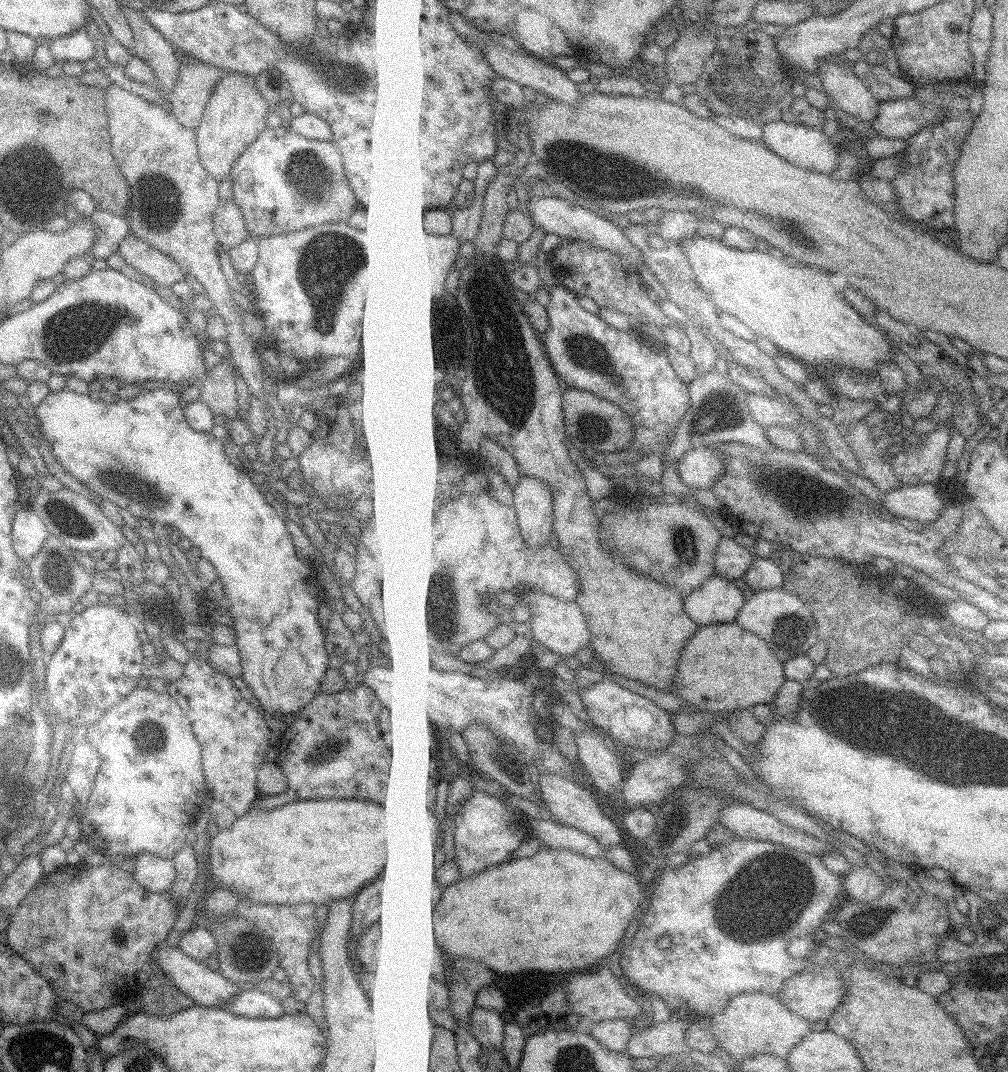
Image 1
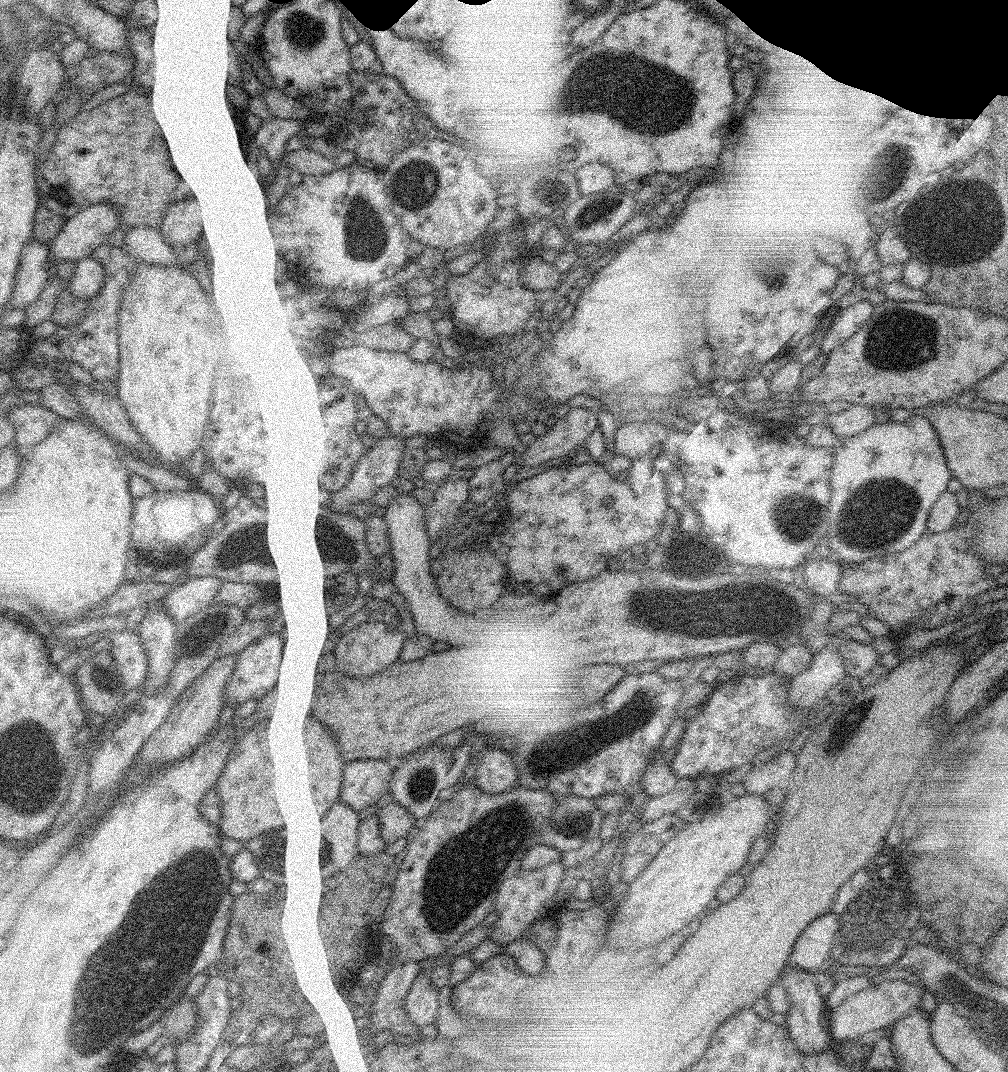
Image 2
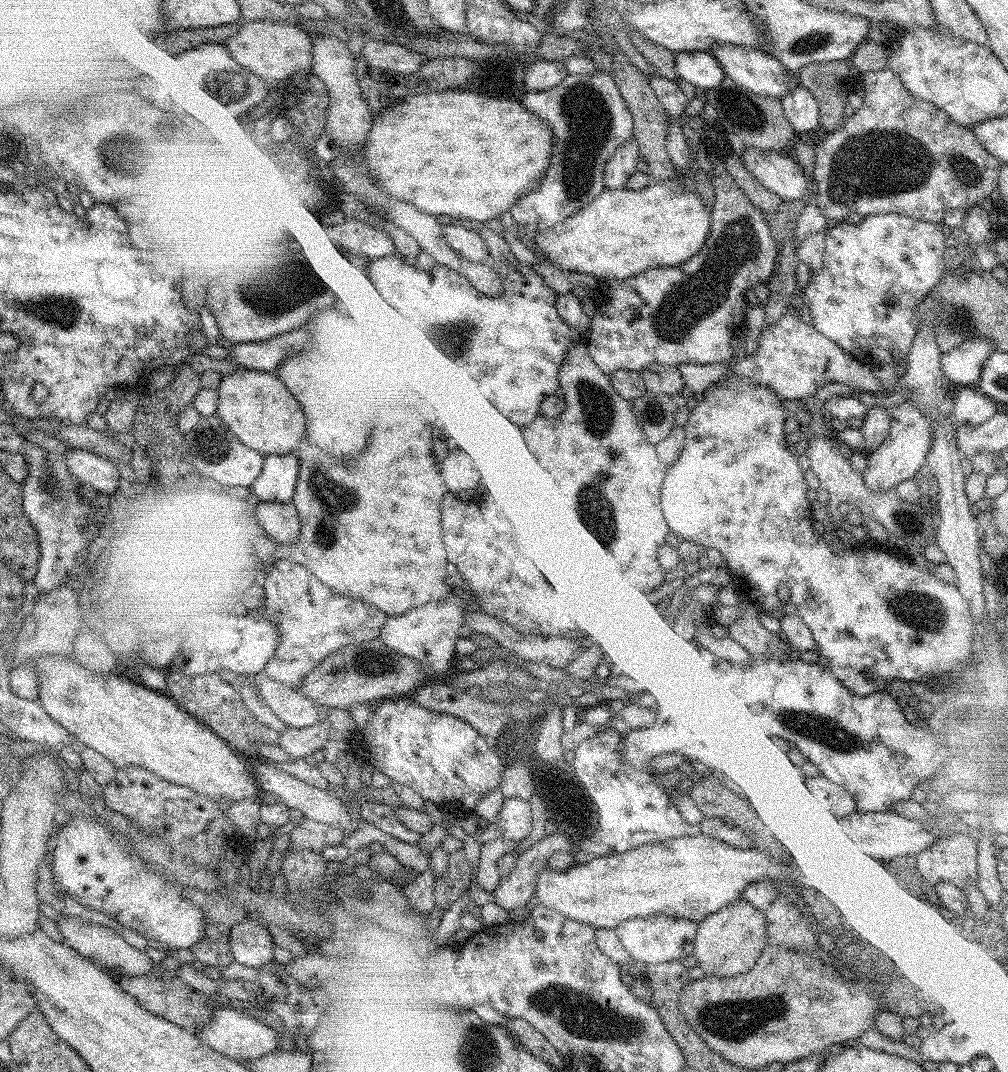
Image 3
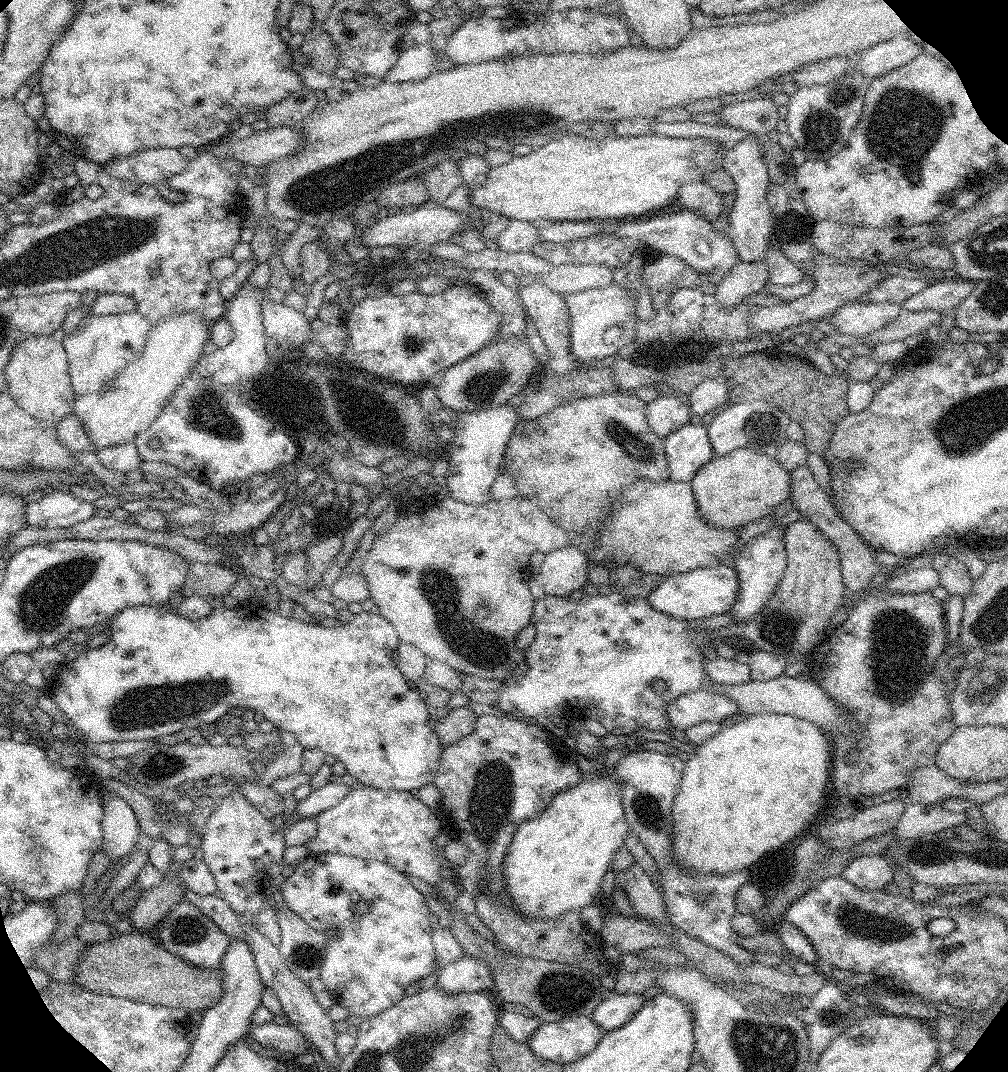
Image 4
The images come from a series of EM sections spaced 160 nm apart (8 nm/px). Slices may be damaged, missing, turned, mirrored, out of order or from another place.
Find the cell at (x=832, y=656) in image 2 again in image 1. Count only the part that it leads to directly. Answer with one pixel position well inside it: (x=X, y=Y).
(x=555, y=215)

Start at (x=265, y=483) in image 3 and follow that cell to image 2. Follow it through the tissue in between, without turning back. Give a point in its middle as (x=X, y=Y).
(x=365, y=781)

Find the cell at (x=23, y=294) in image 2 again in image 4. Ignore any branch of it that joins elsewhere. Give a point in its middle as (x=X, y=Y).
(x=620, y=1007)

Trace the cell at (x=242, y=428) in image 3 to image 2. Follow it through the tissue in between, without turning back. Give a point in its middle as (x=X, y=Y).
(x=267, y=779)

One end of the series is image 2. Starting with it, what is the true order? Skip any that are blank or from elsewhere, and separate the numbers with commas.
2, 1, 4, 3

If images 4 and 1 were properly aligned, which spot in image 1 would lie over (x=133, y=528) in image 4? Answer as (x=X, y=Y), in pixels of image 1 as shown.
(x=202, y=323)

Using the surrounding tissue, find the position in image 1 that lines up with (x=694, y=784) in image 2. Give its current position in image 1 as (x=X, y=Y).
(x=654, y=291)

